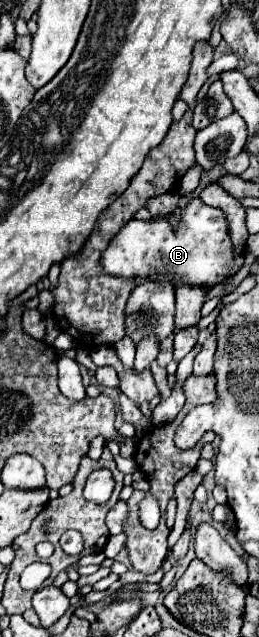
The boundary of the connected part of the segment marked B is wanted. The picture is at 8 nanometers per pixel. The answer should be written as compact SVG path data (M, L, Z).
M191 199L189 205L183 209L181 213L181 223L179 223L179 229L177 233L171 229L167 217L157 217L155 221L137 221L133 219L131 223L127 223L121 233L111 241L111 245L105 249L103 253L103 267L107 269L107 273L115 273L115 275L123 275L123 277L131 277L131 275L137 275L137 277L145 277L149 275L151 279L171 279L173 283L177 279L181 281L195 281L195 285L217 285L225 279L229 267L233 265L233 243L229 239L229 233L227 233L227 221L223 217L223 213L215 207L209 207L205 205L201 199Z

